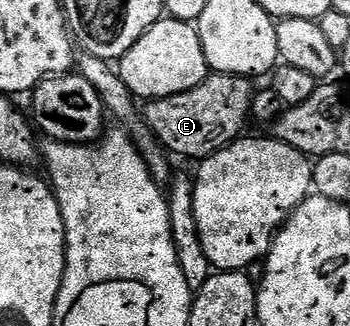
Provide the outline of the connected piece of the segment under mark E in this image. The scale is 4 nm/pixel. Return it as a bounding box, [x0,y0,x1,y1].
[144,74,256,161]

